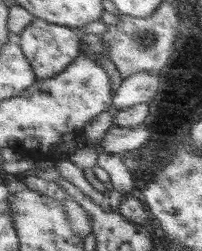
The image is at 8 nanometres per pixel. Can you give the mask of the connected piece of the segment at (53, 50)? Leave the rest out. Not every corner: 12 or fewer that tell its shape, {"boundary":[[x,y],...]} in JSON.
{"boundary":[[34,18],[18,40],[37,80],[80,53],[75,28]]}

